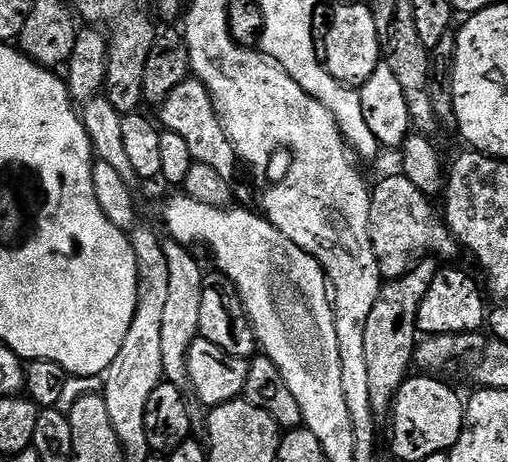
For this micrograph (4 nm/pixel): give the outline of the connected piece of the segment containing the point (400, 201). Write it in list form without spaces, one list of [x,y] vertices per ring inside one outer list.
[[[396,172],[394,176],[388,176],[382,179],[377,186],[373,187],[371,191],[371,199],[370,199],[370,234],[371,240],[373,242],[373,252],[377,258],[378,268],[381,270],[381,274],[383,279],[398,279],[403,275],[403,273],[409,271],[412,259],[411,256],[418,256],[414,258],[420,258],[422,254],[436,254],[442,258],[450,258],[452,257],[456,250],[458,251],[457,241],[450,233],[450,229],[445,225],[445,223],[441,220],[441,217],[436,216],[431,204],[433,204],[429,197],[425,196],[422,191],[418,190],[416,186],[412,185],[412,182],[409,182],[406,176],[403,176],[400,172]]]

